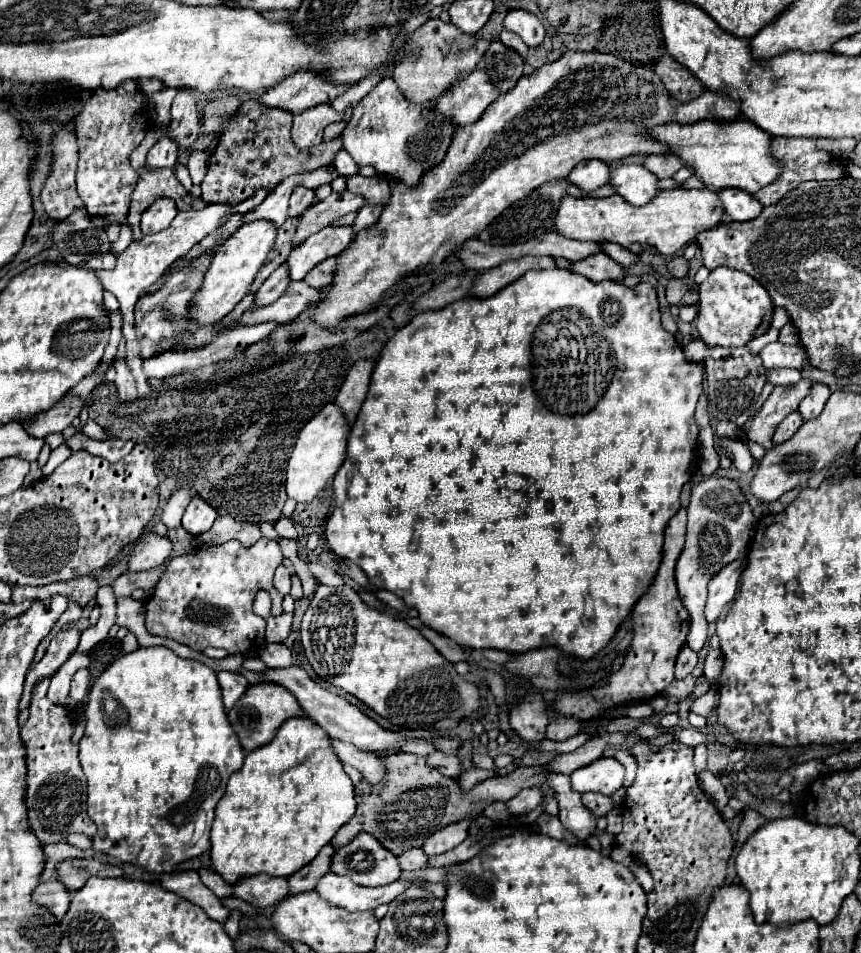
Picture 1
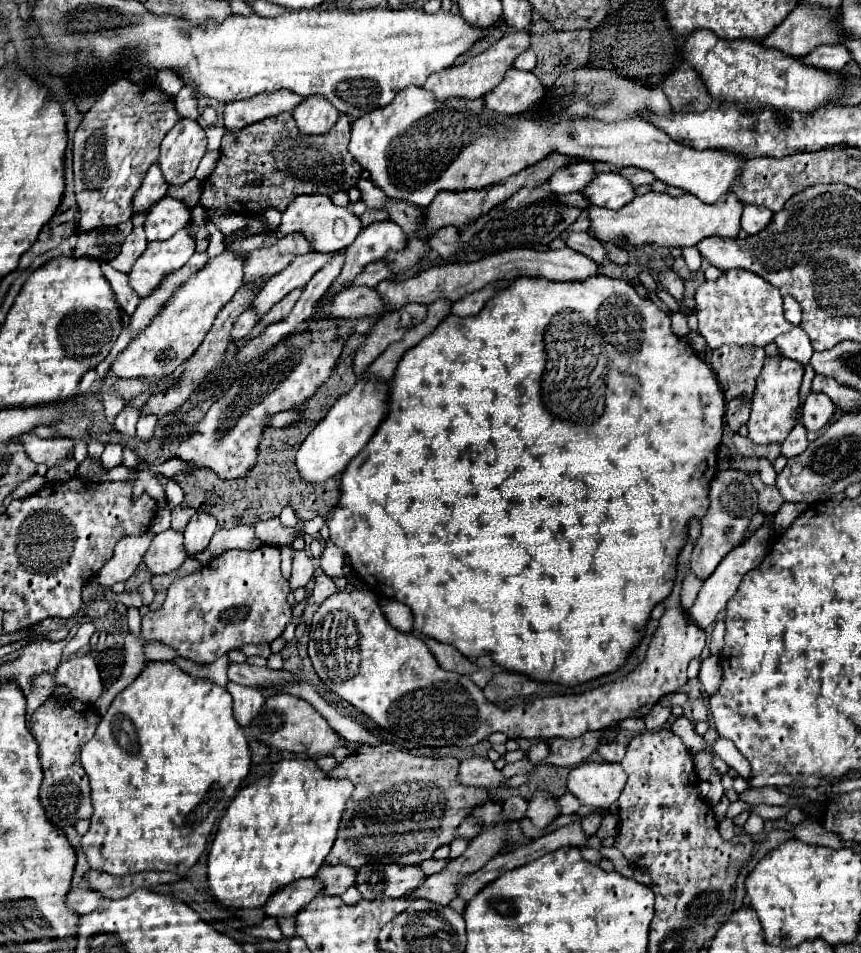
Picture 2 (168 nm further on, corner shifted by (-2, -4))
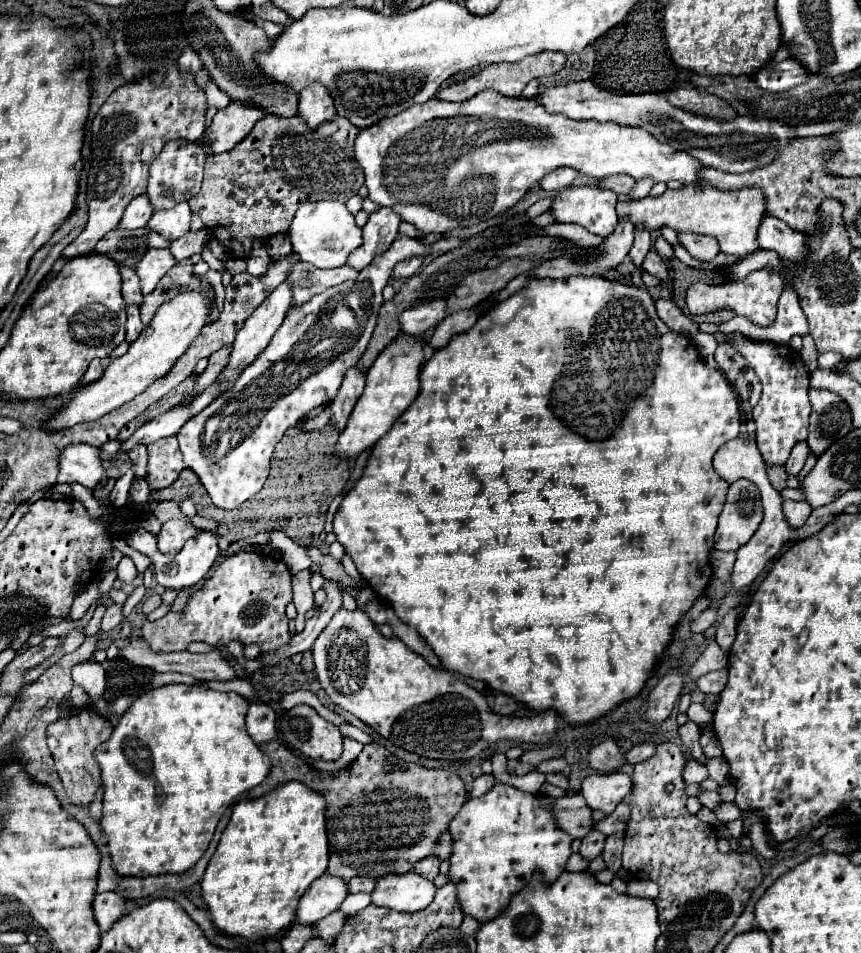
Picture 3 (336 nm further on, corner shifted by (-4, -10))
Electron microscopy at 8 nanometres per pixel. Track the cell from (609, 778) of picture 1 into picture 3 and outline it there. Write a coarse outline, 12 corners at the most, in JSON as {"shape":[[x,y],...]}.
{"shape":[[624,772],[590,774],[580,794],[592,810],[610,814],[630,792]]}

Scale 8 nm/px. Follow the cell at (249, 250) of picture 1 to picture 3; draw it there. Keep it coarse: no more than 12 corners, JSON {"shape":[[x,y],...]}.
{"shape":[[216,290],[164,302],[46,430],[92,422],[164,378],[208,324]]}

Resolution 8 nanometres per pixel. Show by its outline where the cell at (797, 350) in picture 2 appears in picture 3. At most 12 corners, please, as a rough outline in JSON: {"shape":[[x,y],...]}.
{"shape":[[836,352],[820,354],[820,368],[832,370],[840,360]]}

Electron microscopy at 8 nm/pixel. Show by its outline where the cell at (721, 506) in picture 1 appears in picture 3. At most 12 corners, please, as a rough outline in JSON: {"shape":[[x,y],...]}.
{"shape":[[732,482],[714,548],[737,551],[764,510],[756,484]]}

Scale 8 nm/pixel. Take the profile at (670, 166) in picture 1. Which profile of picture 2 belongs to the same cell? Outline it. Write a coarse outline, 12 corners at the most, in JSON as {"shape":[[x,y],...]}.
{"shape":[[620,168],[632,186],[652,184],[652,172],[638,168]]}

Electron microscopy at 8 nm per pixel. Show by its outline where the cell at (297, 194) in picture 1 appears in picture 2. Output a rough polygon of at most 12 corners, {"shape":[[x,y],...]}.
{"shape":[[322,194],[296,196],[276,234],[234,240],[252,252],[290,232],[312,252],[340,252],[362,230],[360,218]]}

